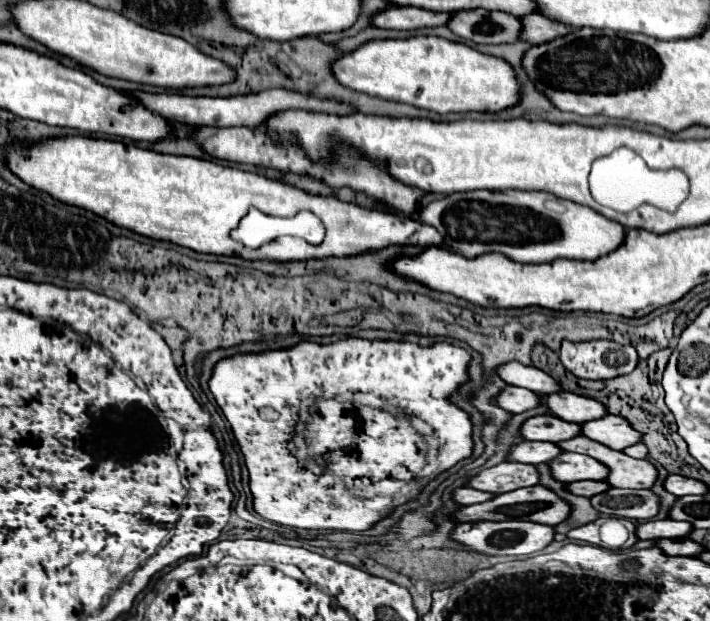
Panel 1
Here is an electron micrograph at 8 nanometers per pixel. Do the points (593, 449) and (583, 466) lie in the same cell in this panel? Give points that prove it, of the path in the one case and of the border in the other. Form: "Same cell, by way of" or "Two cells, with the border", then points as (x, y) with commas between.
Two cells, with the border (564, 452), (575, 452), (585, 454), (607, 465), (608, 477), (605, 480)

